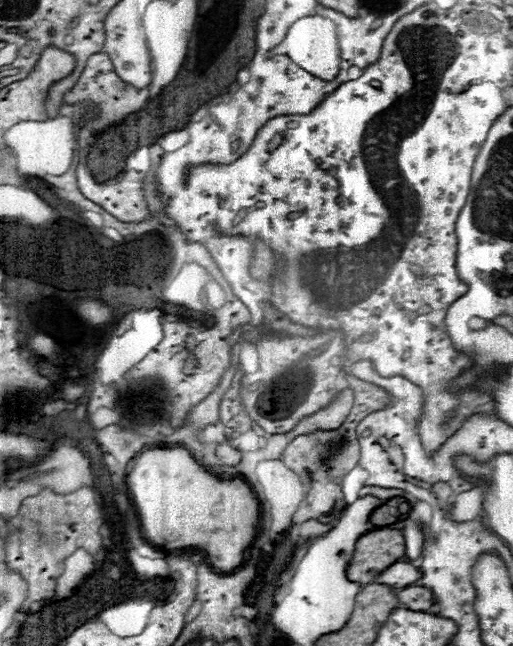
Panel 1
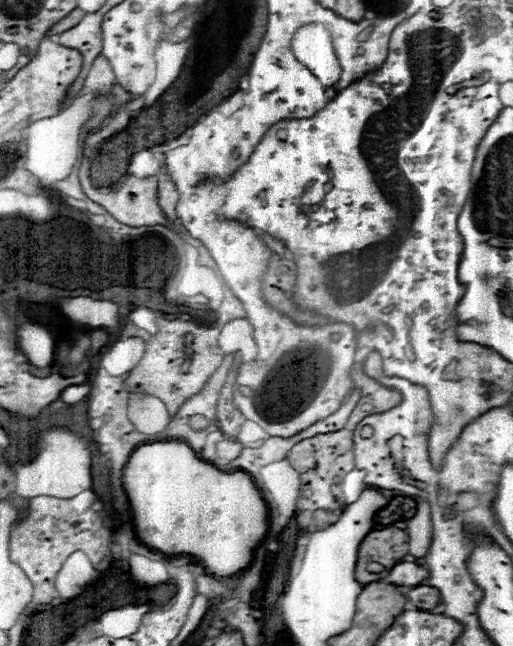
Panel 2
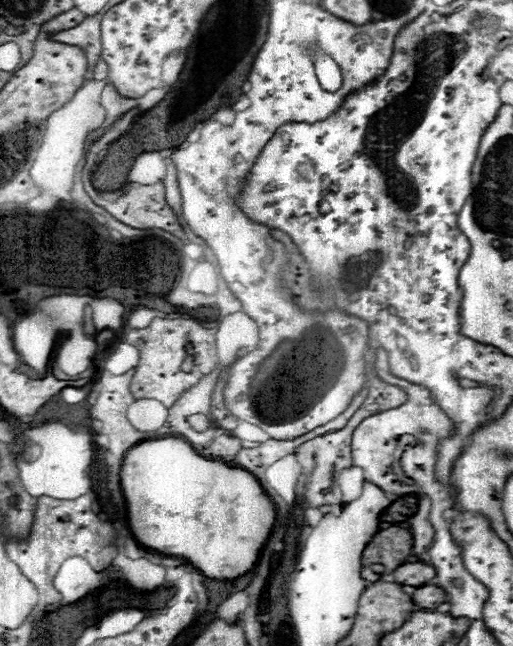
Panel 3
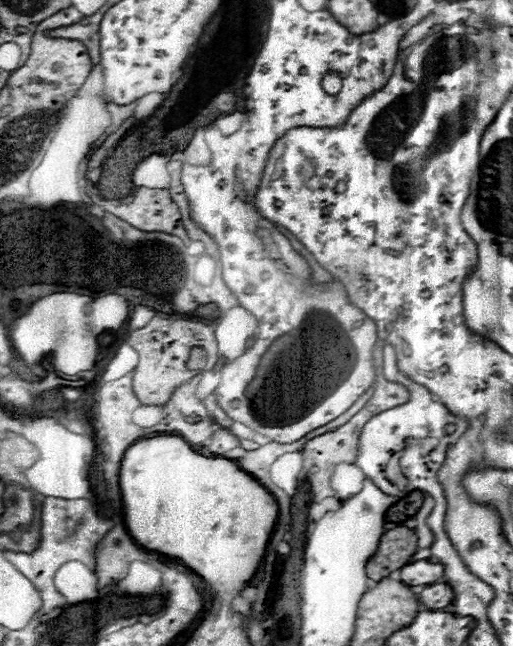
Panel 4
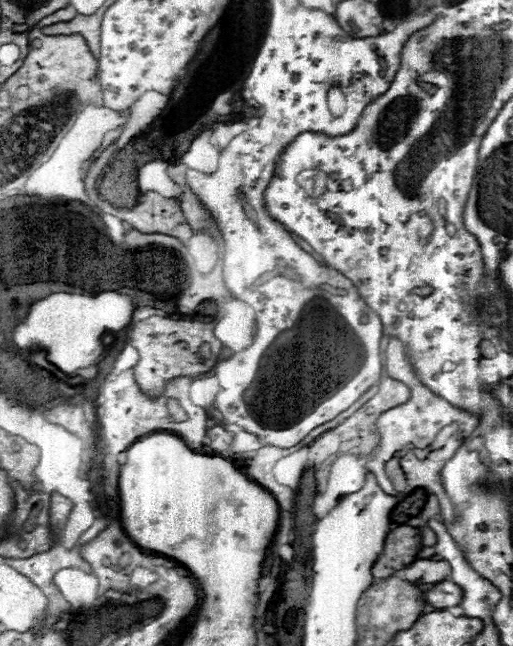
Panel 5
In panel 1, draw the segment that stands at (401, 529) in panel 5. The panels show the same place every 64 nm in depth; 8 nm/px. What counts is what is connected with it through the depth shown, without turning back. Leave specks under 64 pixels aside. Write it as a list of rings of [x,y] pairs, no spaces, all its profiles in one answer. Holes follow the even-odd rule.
[[[382,528],[372,530],[358,538],[352,560],[346,568],[346,576],[352,582],[368,584],[388,564],[398,562],[404,556],[404,536],[400,530]]]

